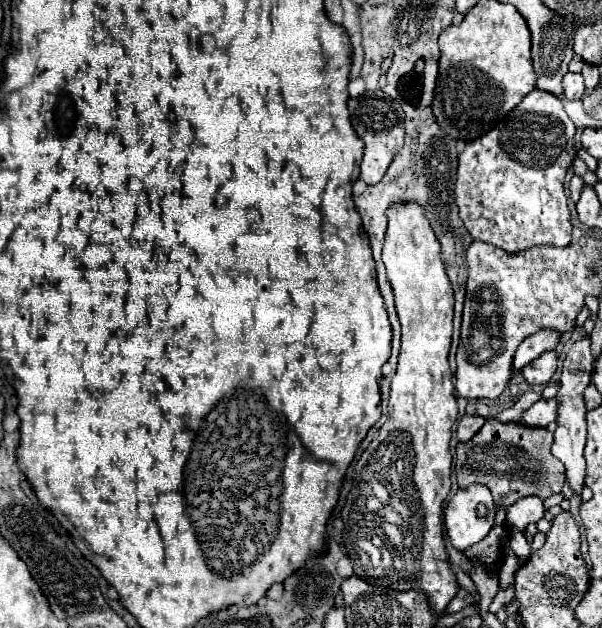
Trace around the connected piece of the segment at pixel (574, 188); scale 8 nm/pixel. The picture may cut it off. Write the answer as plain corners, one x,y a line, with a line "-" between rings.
573,175
571,183
569,183
569,197
573,203
577,203
577,199
580,198
582,188
585,183
583,179
578,175

